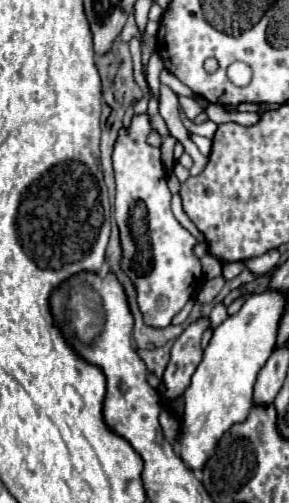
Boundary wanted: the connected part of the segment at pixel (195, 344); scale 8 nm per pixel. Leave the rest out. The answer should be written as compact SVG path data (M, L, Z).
M200 317L198 323L190 323L184 333L172 345L172 357L164 371L162 381L166 383L166 397L178 397L190 385L190 377L202 361L202 333L210 327L208 317Z

